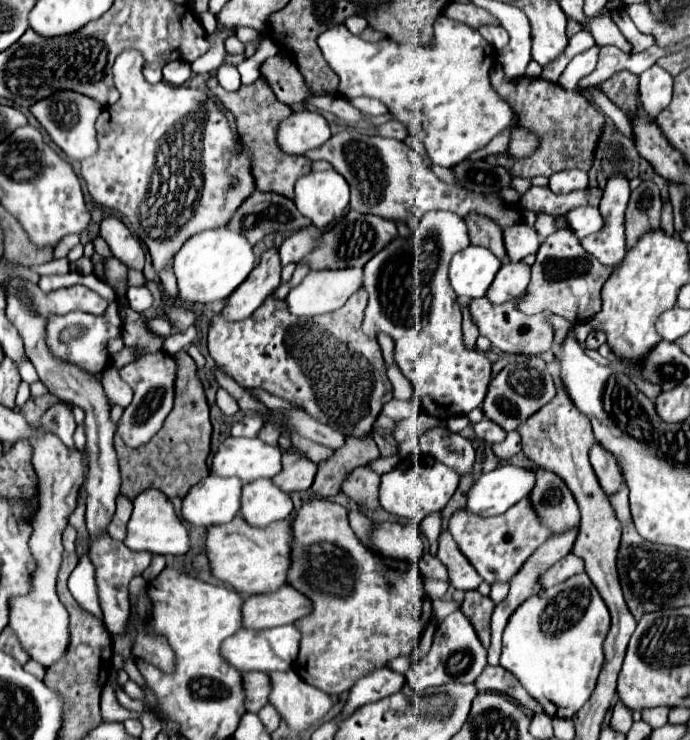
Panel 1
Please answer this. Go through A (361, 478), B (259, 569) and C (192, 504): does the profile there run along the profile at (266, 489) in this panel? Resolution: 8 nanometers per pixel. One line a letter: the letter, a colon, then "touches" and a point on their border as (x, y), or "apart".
A: apart
B: touches (260, 526)
C: touches (240, 499)

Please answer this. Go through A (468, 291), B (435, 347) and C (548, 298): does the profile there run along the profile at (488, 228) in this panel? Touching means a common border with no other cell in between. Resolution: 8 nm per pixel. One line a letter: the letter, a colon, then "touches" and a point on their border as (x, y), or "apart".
A: touches (489, 250)
B: touches (467, 231)
C: apart

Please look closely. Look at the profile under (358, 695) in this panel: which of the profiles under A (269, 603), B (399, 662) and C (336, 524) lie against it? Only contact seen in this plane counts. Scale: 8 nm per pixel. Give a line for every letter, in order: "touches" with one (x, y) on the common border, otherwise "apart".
A: apart
B: touches (394, 670)
C: touches (365, 675)

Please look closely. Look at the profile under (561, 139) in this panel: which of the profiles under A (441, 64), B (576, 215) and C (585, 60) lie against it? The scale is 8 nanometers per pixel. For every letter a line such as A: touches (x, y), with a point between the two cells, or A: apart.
A: touches (517, 117)
B: apart
C: touches (563, 87)

